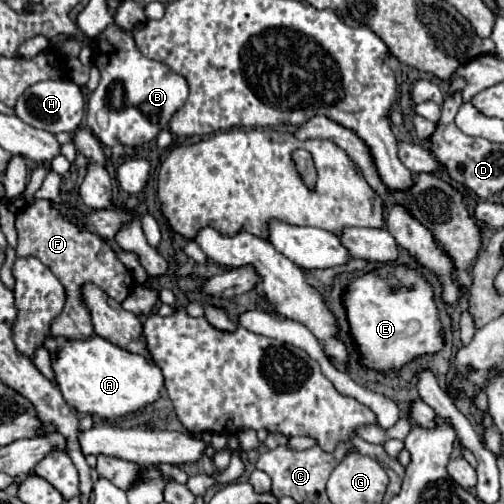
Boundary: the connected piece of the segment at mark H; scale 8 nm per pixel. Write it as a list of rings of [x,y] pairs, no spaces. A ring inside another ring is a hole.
[[[47,79],[41,83],[31,85],[17,101],[15,113],[21,121],[25,121],[31,127],[43,129],[47,133],[73,133],[79,129],[83,115],[85,115],[85,97],[79,85],[75,85],[71,79]]]

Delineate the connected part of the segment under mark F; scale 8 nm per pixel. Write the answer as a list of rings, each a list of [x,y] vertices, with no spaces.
[[[41,199],[35,201],[29,207],[23,207],[17,213],[15,229],[19,235],[17,243],[17,257],[37,257],[43,265],[47,265],[53,275],[63,283],[67,291],[67,303],[63,313],[53,321],[51,331],[55,337],[67,337],[67,339],[87,339],[93,333],[91,315],[89,309],[81,301],[81,285],[91,281],[97,287],[101,287],[111,299],[123,301],[135,287],[131,271],[115,257],[115,251],[109,243],[103,239],[97,239],[97,235],[77,229],[67,219],[59,215],[53,207],[49,207],[49,201]]]

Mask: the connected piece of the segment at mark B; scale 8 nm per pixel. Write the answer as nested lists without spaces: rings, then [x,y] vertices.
[[[109,25],[99,37],[97,37],[97,45],[93,49],[93,61],[95,65],[99,65],[101,71],[101,81],[97,85],[97,89],[91,93],[89,101],[87,101],[87,125],[91,129],[91,133],[105,145],[105,147],[115,147],[115,145],[143,145],[149,143],[151,139],[155,139],[159,135],[159,131],[163,131],[169,125],[169,119],[173,117],[173,113],[177,109],[183,107],[187,95],[189,95],[189,87],[183,75],[171,71],[169,67],[165,67],[165,63],[147,59],[137,47],[135,41],[129,33],[123,33],[119,29],[119,25]]]

